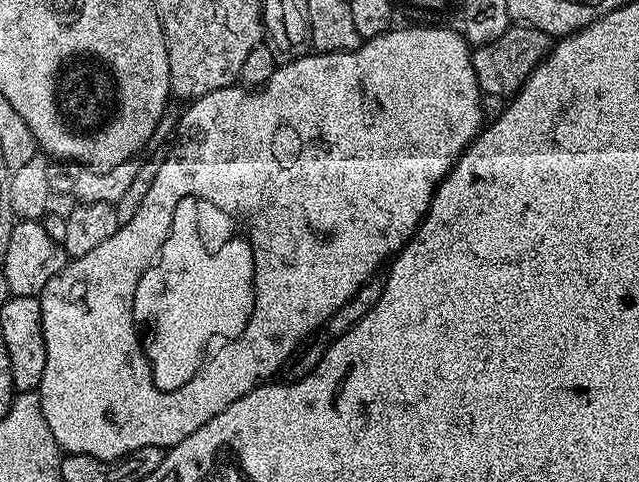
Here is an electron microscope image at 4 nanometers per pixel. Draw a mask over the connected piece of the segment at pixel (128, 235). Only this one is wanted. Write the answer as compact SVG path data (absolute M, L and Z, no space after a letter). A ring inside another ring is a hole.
M395 27L388 32L381 34L380 37L372 37L364 40L358 49L354 49L348 53L316 53L311 51L308 52L306 57L298 57L296 61L282 62L282 64L276 67L273 71L273 75L269 75L267 84L256 88L254 91L250 88L244 87L242 84L236 83L230 85L229 87L225 87L224 89L209 91L209 95L205 95L204 97L194 98L194 100L188 104L191 106L184 111L183 117L181 113L181 116L178 118L177 128L173 134L173 142L175 141L175 146L170 146L170 148L167 149L167 158L165 159L165 163L161 163L161 171L157 171L155 184L153 187L149 187L149 195L145 195L145 199L141 203L141 207L137 211L137 215L133 215L133 219L129 219L129 223L127 225L120 225L114 235L105 239L105 243L101 243L97 247L93 247L93 251L89 251L89 255L85 255L84 257L78 259L68 260L67 265L64 269L62 269L62 271L60 271L59 275L53 279L49 279L49 283L45 286L45 288L43 288L42 294L39 297L41 319L43 320L43 338L45 339L45 375L41 375L41 383L39 384L37 392L39 394L39 398L41 399L41 411L45 415L45 423L49 423L49 431L53 431L53 439L59 445L60 450L62 450L64 454L84 453L85 455L93 455L102 461L112 461L118 457L123 457L126 453L137 451L137 447L153 447L154 445L170 447L176 445L177 443L181 443L181 439L185 439L189 435L193 435L193 431L197 431L197 427L201 427L203 425L201 424L199 415L197 415L197 411L195 411L195 403L175 403L175 405L163 405L164 388L159 385L155 386L155 373L149 366L147 366L147 361L155 369L187 369L186 371L194 371L200 369L201 367L213 367L213 369L220 369L224 375L232 377L234 381L237 381L237 391L235 391L236 401L237 399L241 399L249 391L253 391L255 389L257 379L267 379L265 377L270 375L271 369L273 369L273 371L278 370L283 360L285 360L288 356L289 351L295 351L298 349L299 345L306 340L308 334L313 334L320 327L326 326L330 317L333 316L333 314L338 311L338 309L342 307L342 305L350 299L350 297L353 296L363 284L371 278L374 278L376 274L379 273L377 272L378 269L381 268L380 270L382 270L384 266L386 266L388 262L394 258L395 254L407 244L407 240L414 235L415 229L423 222L423 217L427 214L427 208L429 207L429 203L435 194L435 188L437 188L437 186L447 178L448 171L451 170L451 168L453 168L453 166L457 163L459 156L461 156L467 149L467 146L479 136L479 130L484 128L485 122L483 119L483 112L481 111L483 98L481 96L479 84L477 83L477 75L473 71L471 55L472 50L469 48L467 38L462 35L457 35L457 33L455 37L455 33L451 29L398 29L398 27ZM207 201L220 201L220 203L225 203L226 209L241 211L243 213L243 217L245 217L245 209L253 209L253 226L259 225L259 227L263 227L263 229L259 229L259 238L253 242L255 269L247 269L247 273L245 274L247 280L244 285L242 285L242 288L237 287L237 285L233 287L229 277L219 277L219 273L215 273L215 265L211 265L211 257L207 257L207 255L205 255L205 245L193 245L195 255L191 255L191 263L187 261L187 265L183 265L185 269L175 269L175 267L171 267L171 271L173 271L173 273L149 273L149 275L141 281L141 285L139 285L139 295L137 295L137 301L135 301L135 303L137 303L137 325L141 327L141 335L145 335L145 341L136 343L135 333L131 333L131 289L135 289L135 277L139 277L139 267L147 267L147 261L151 261L151 253L155 250L155 245L159 245L159 240L162 240L163 233L167 233L167 225L171 225L171 209L175 209L175 211L173 211L173 213L175 213L175 227L179 227L179 229L181 229L181 221L183 221L183 223L185 223L185 227L183 227L183 229L185 229L185 231L187 231L187 229L191 229L191 231L193 231L193 227L187 227L187 219L189 219L189 221L193 221L193 213L195 213L195 217L199 217L199 219L197 219L197 229L201 229L201 227L205 229L205 221L203 221L205 211L199 211L199 209L205 209L207 205L211 205L211 203L207 203ZM254 273L259 276L259 289L257 290L259 293L259 310L257 310L257 315L255 317L247 317L249 307L251 307L251 283L249 283L249 278ZM147 323L169 323L171 327L165 327L165 329L173 329L173 337L151 337L150 335L153 335L155 327L143 327L143 325L147 325Z

